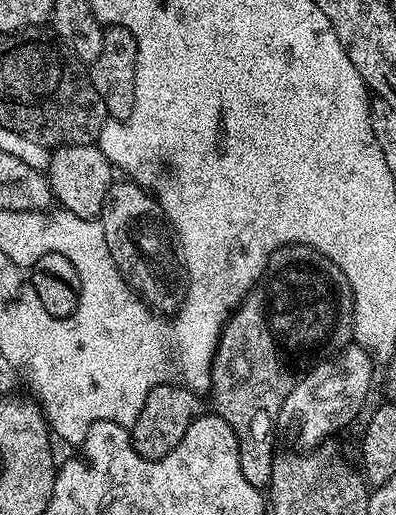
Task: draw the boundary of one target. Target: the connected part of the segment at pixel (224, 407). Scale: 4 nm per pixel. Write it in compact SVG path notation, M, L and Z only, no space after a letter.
M302 243L279 247L274 254L269 255L264 274L248 290L248 296L224 322L212 362L211 410L219 415L222 421L226 421L230 429L234 429L234 437L238 437L238 463L242 465L242 477L246 477L250 485L264 489L272 479L276 460L274 450L272 451L272 438L276 435L280 410L288 396L286 383L270 385L270 375L276 373L278 379L286 381L286 371L294 370L289 360L278 359L276 345L312 345L320 339L328 339L326 331L330 327L342 325L351 328L353 323L352 290L342 269L322 253L318 253L312 247L305 247Z

